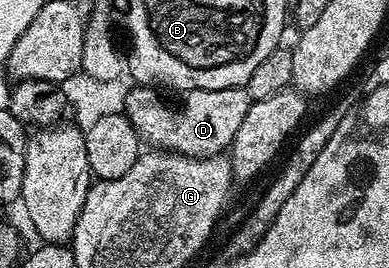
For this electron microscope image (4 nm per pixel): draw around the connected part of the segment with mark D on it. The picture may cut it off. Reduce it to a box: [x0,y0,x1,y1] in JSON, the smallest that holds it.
[122,84,251,157]

